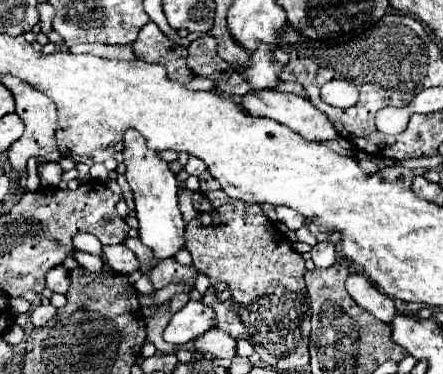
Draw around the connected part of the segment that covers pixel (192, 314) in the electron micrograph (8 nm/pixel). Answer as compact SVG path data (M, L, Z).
M189 300L177 314L173 314L163 332L163 340L173 346L187 344L203 332L213 330L215 326L215 312L201 300Z

